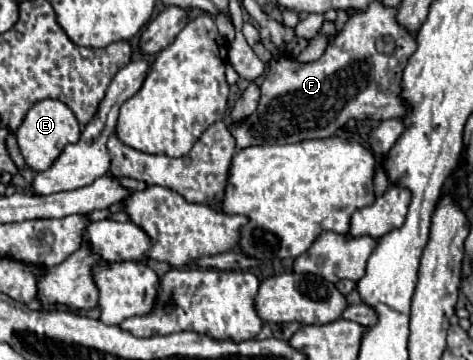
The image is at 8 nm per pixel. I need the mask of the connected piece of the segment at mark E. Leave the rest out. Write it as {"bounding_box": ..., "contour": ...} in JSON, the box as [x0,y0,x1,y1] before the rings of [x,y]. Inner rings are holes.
{"bounding_box":[17,98,79,172],"contour":[[[45,98],[45,100],[39,100],[35,102],[29,112],[25,114],[21,126],[17,128],[17,144],[21,148],[21,154],[27,162],[29,168],[33,168],[35,172],[41,172],[41,170],[47,170],[53,160],[61,154],[61,150],[67,146],[67,144],[75,144],[79,140],[79,124],[73,116],[73,112],[69,110],[67,104],[63,104],[61,100],[53,100],[53,98]]]}

